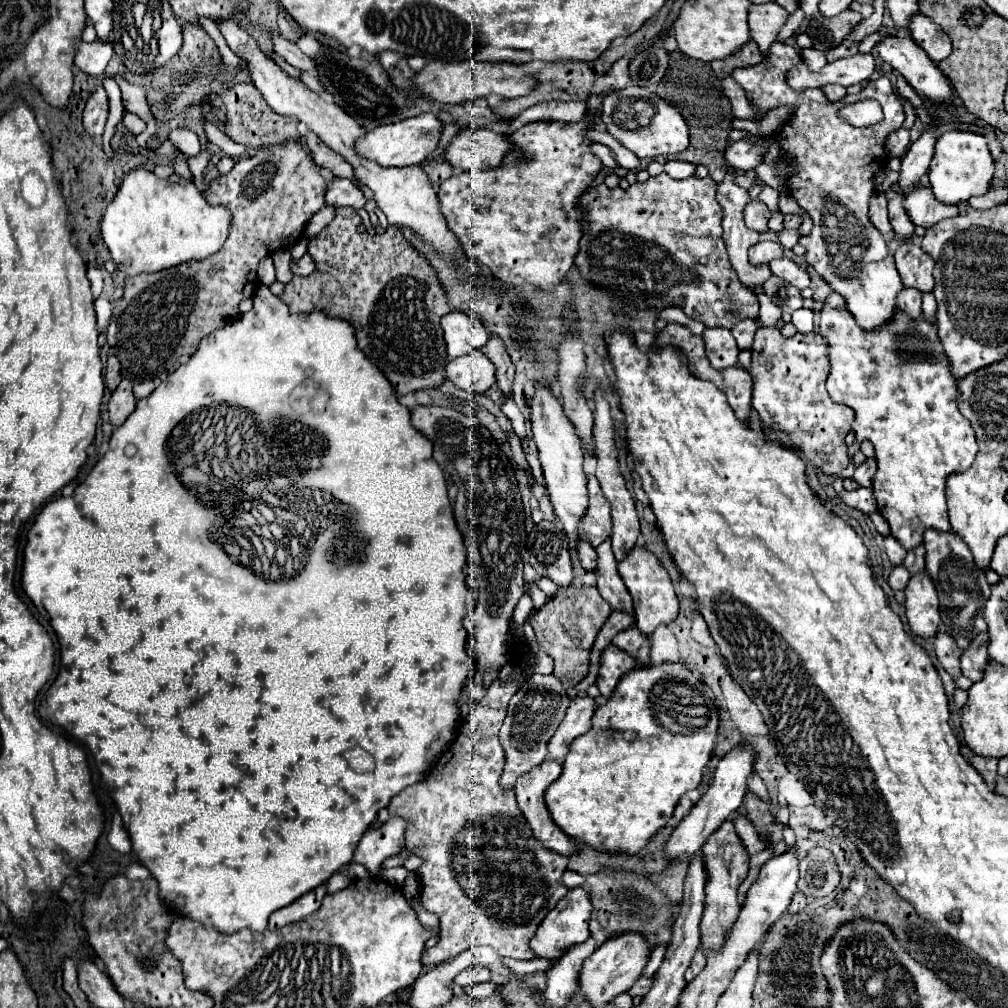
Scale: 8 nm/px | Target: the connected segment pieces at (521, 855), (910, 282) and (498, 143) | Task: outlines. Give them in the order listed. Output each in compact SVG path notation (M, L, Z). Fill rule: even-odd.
M526 642L522 646L524 648L512 648L510 664L514 666L514 674L506 682L496 680L490 684L484 700L478 702L468 714L461 725L463 728L459 728L457 732L459 736L446 748L446 752L442 752L432 772L424 780L404 788L388 804L392 816L410 818L412 828L408 828L406 848L414 850L418 846L424 846L424 850L420 852L424 864L418 868L422 880L420 904L426 912L432 912L440 918L442 928L440 942L422 954L422 964L426 966L448 962L472 946L492 946L500 956L510 958L534 958L534 952L528 948L532 932L536 932L540 920L544 920L544 916L568 892L568 888L562 884L562 872L566 870L568 860L564 860L564 856L548 852L538 840L534 840L532 830L528 828L516 804L514 790L502 790L498 784L504 768L504 750L498 742L498 730L506 716L510 698L522 684L518 682L518 676L530 660L530 648L526 648ZM464 886L476 886L476 900L468 896Z
M902 242L894 252L894 260L904 286L918 288L920 292L930 292L934 288L934 260L918 244Z
M464 128L444 148L444 160L454 168L484 170L500 166L504 152L508 152L510 136L494 134L486 128Z

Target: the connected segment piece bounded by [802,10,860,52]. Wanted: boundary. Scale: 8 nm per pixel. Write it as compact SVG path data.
M844 10L840 16L832 18L808 18L802 26L802 30L810 36L812 46L816 50L830 50L836 48L848 34L850 30L860 22L860 14L854 10Z

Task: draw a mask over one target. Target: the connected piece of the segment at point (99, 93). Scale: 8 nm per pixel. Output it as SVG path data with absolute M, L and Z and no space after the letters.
M96 86L96 90L90 94L84 110L84 128L90 136L100 138L104 132L108 120L108 94L102 86Z

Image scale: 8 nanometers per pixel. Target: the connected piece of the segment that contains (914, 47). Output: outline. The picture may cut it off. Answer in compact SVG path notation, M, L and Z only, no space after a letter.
M888 34L888 36L882 36L882 40L876 44L876 50L878 50L878 56L884 62L888 62L894 70L898 70L918 94L924 94L934 104L950 104L952 102L952 90L948 86L946 76L942 74L942 70L928 58L928 54L912 38L902 38L902 36L890 36Z

